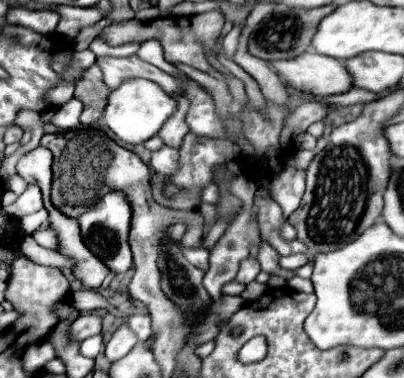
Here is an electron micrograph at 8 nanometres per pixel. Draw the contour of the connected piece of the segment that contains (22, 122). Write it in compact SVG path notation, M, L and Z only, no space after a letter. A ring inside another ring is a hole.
M22 110L16 118L16 124L22 126L22 128L28 128L32 132L32 140L22 148L24 152L30 152L34 150L38 144L40 144L40 138L44 136L44 120L40 118L40 114L36 112L28 112L28 110Z

